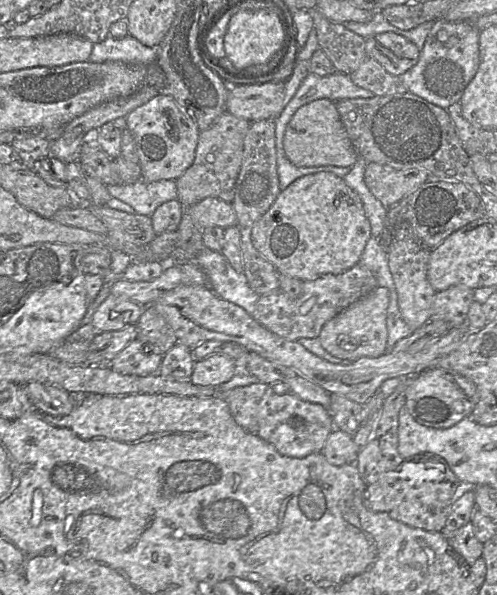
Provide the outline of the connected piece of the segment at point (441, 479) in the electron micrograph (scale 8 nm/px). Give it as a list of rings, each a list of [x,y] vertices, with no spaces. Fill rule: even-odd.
[[[407,377],[385,398],[372,437],[357,455],[355,465],[363,482],[362,502],[372,512],[384,512],[412,527],[441,532],[453,502],[466,487],[439,455],[424,453],[403,458],[398,452],[398,417],[411,379],[413,377]]]

